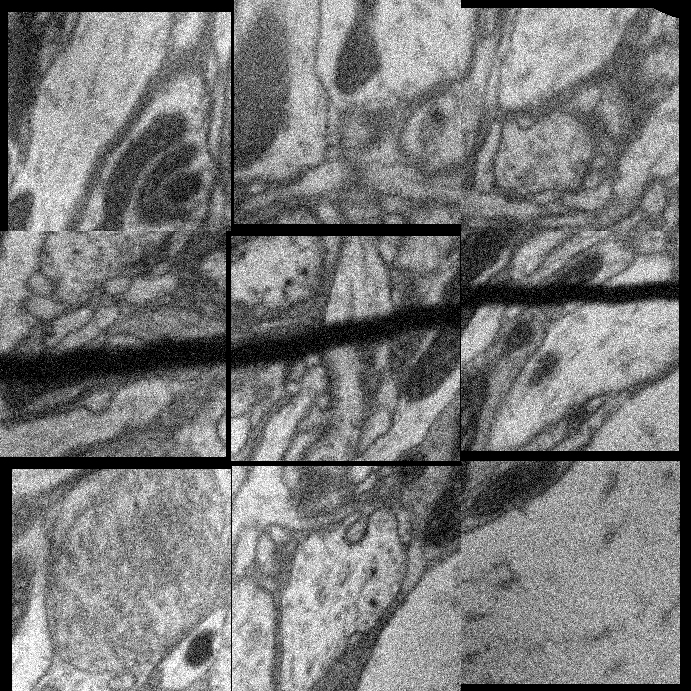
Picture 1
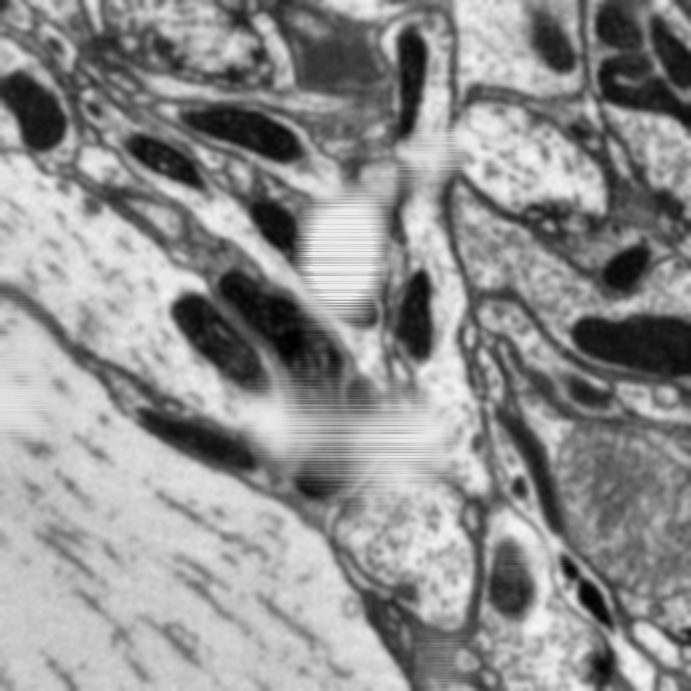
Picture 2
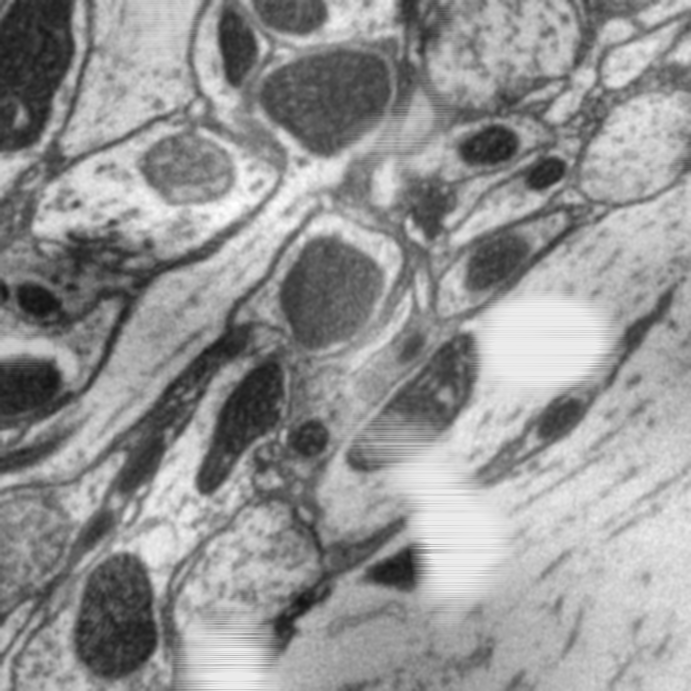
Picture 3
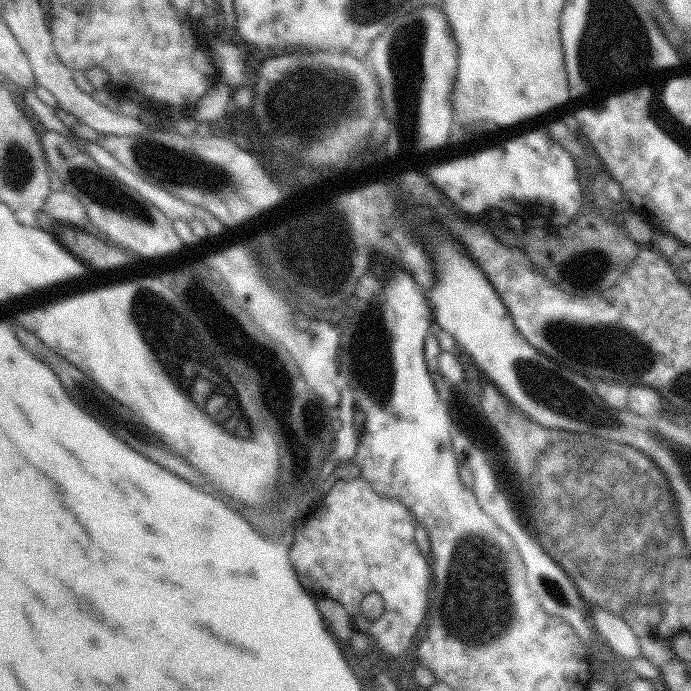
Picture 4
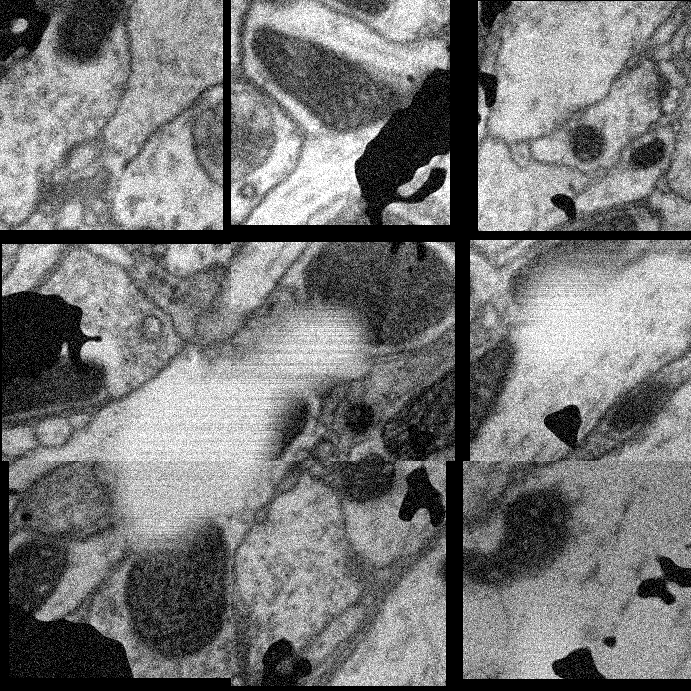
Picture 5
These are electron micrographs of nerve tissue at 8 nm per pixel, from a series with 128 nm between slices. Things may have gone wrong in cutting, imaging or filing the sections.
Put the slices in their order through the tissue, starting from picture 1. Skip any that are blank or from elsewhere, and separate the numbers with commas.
1, 2, 4, 3, 5

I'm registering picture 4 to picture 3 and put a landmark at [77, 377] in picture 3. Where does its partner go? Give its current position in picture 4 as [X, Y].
[542, 338]

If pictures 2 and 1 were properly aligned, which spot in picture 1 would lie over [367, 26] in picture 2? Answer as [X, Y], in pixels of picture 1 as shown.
[402, 106]

